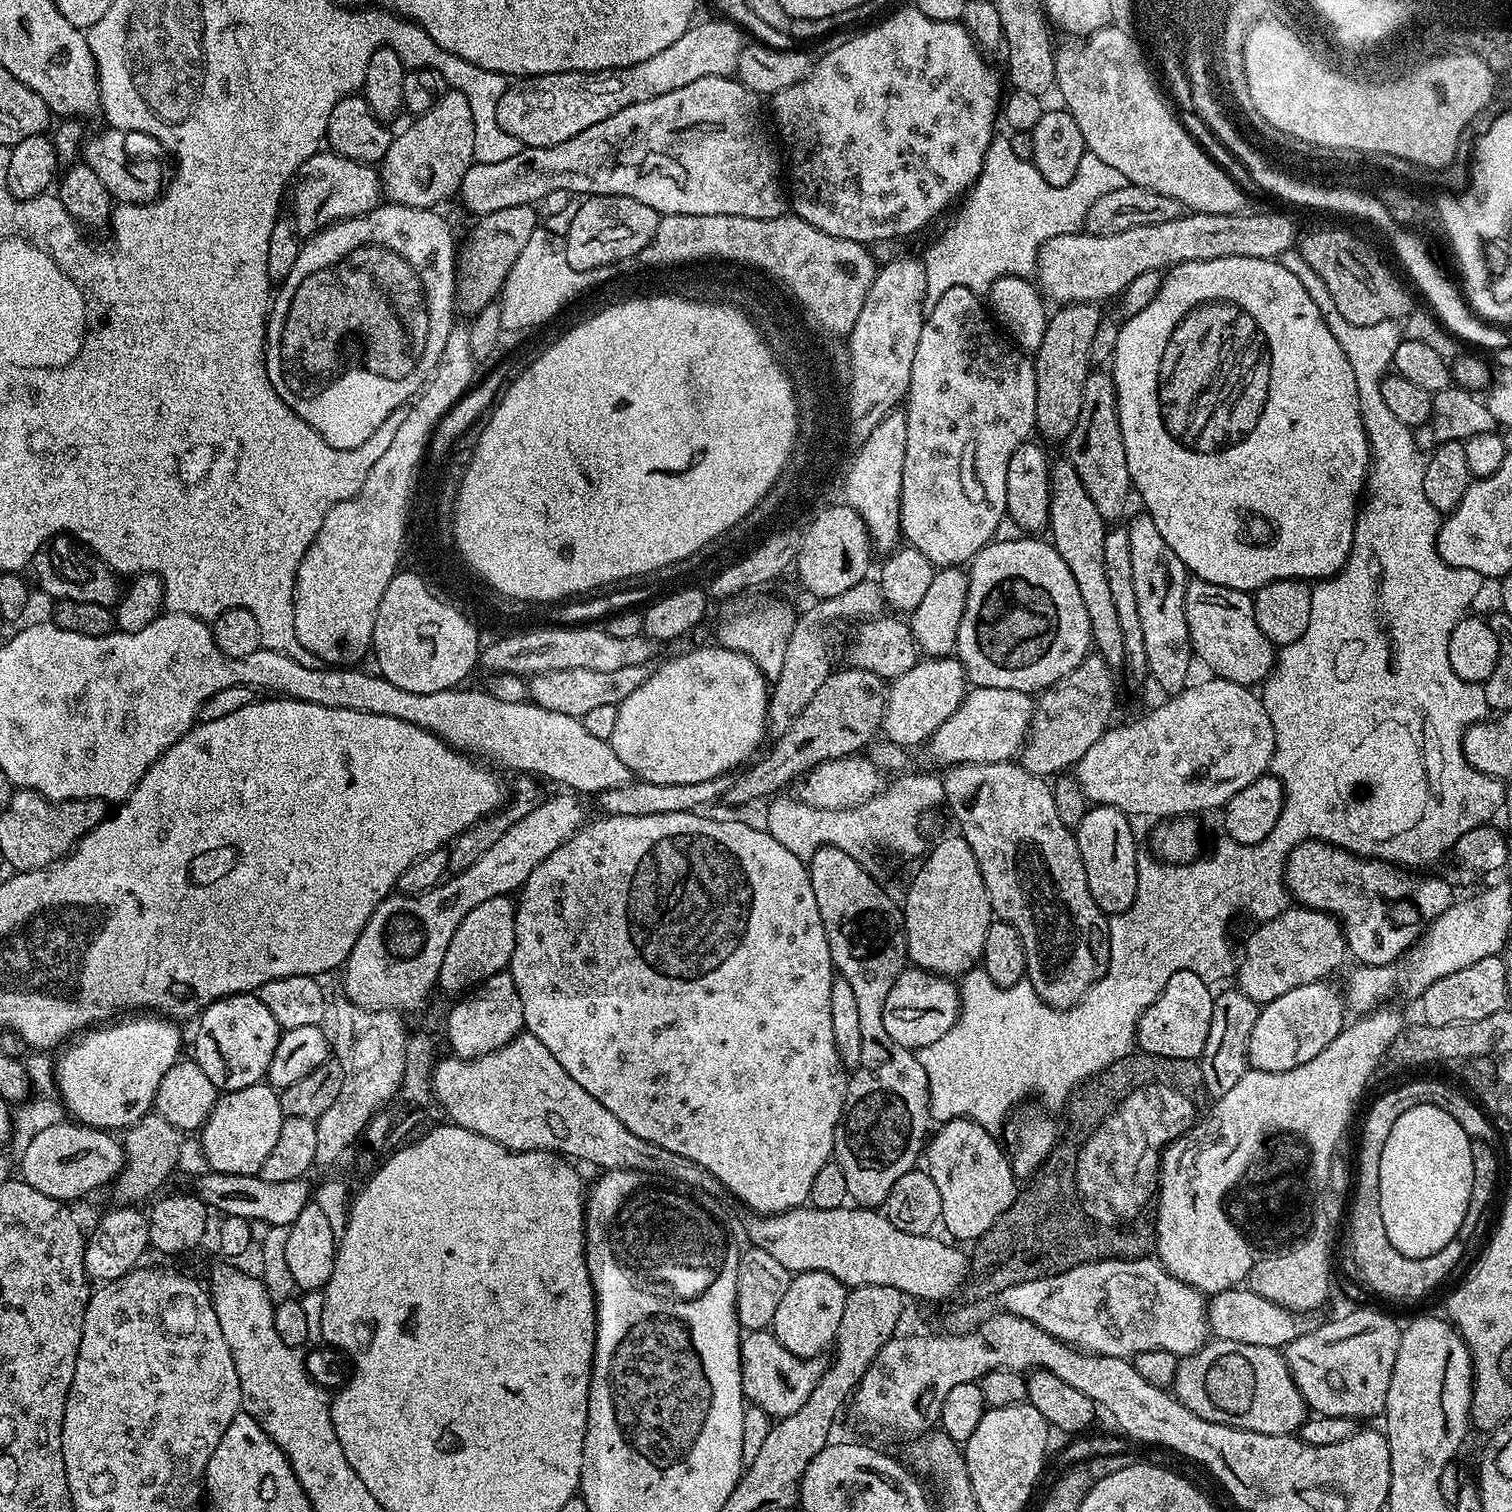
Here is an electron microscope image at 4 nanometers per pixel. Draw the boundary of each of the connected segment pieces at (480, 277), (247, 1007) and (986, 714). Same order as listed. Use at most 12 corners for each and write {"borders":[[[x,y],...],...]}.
{"borders":[[[531,204],[484,214],[458,248],[455,307],[504,290],[538,227]],[[259,995],[213,1000],[191,1055],[221,1093],[267,1077],[282,1029]],[[973,687],[926,748],[944,766],[1003,764],[1026,743],[1029,693]]]}

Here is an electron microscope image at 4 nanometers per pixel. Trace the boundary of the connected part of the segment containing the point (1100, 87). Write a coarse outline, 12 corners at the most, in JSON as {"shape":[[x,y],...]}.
{"shape":[[1130,33],[1055,49],[1087,151],[1189,211],[1247,193],[1180,123]]}

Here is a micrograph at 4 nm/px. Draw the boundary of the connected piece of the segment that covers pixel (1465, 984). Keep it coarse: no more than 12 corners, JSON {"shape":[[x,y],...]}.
{"shape":[[1500,956],[1438,978],[1423,1023],[1478,1022],[1509,1003]]}

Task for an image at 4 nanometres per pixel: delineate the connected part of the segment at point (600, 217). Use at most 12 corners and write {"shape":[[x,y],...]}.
{"shape":[[589,196],[564,241],[579,272],[639,257],[661,215]]}

